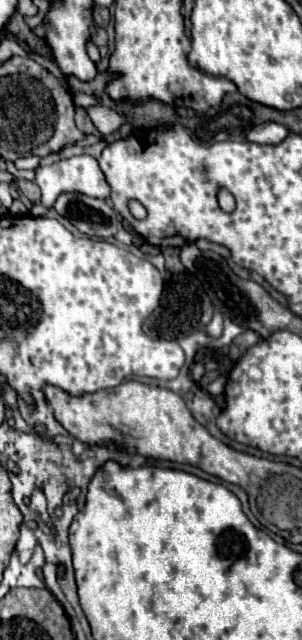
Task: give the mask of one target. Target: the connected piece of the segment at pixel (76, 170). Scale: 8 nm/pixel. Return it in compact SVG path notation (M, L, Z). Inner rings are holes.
M73 156L53 162L51 166L39 166L35 170L35 182L41 188L41 204L51 208L59 194L79 192L93 198L109 198L109 184L93 156Z

